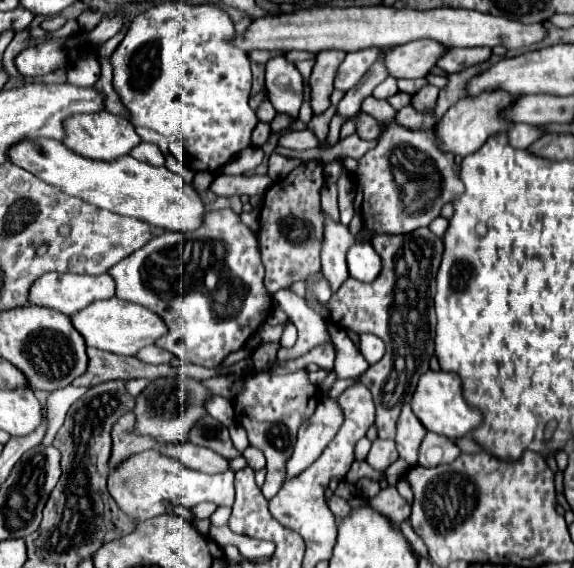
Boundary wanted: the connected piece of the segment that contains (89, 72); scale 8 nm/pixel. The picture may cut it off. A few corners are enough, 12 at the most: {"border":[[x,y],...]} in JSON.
{"border":[[92,56],[67,71],[71,85],[95,85],[100,64]]}

